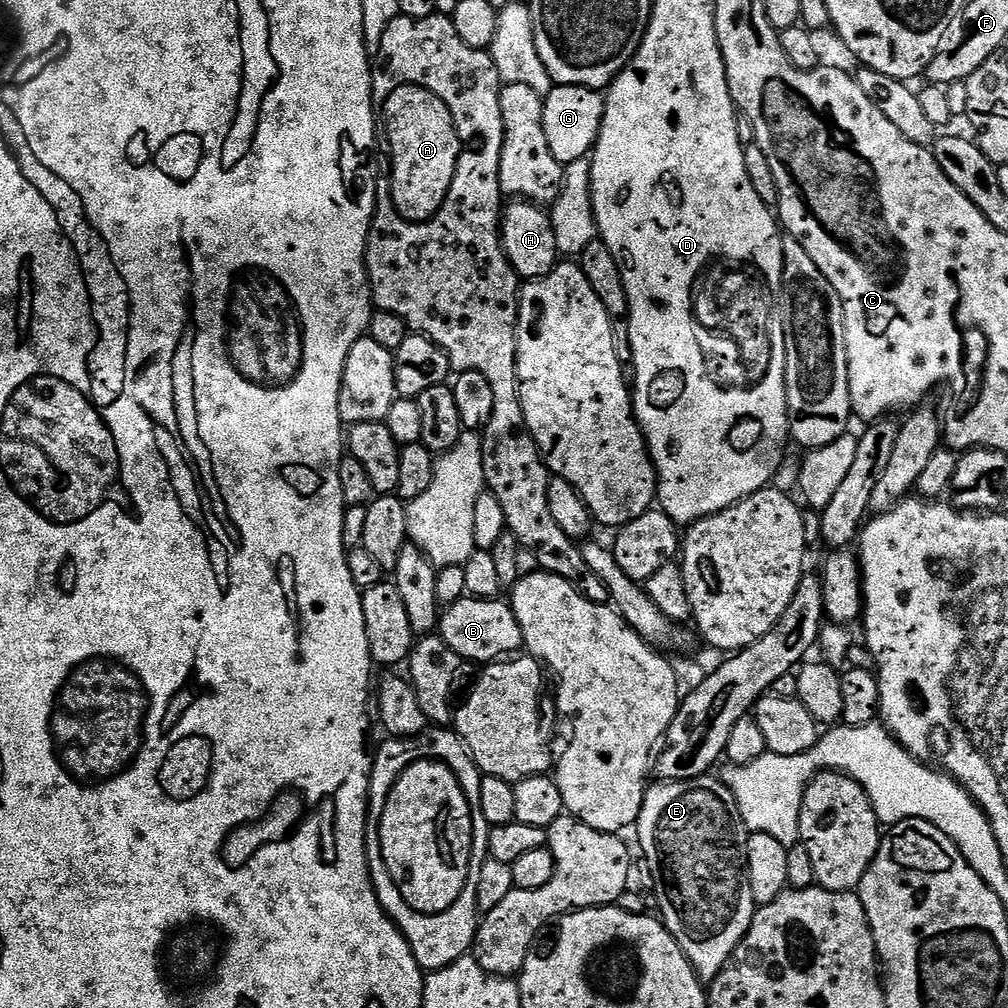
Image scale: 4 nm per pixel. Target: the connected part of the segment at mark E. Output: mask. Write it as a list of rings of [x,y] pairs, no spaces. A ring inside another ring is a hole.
[[[709,774],[693,780],[653,783],[653,788],[651,785],[644,793],[644,805],[634,828],[640,835],[640,848],[652,871],[659,919],[678,942],[701,982],[711,982],[724,968],[724,963],[750,930],[758,907],[746,883],[749,833],[740,821],[734,794],[723,779],[714,777]]]

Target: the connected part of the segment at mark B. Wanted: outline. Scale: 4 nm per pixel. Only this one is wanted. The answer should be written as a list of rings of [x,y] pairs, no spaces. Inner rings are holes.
[[[465,595],[464,599],[443,609],[438,635],[444,639],[446,646],[450,646],[450,650],[460,655],[461,661],[477,660],[480,666],[487,666],[524,648],[522,630],[518,626],[518,618],[512,613],[512,605],[502,601],[500,598],[477,600],[475,596]]]

